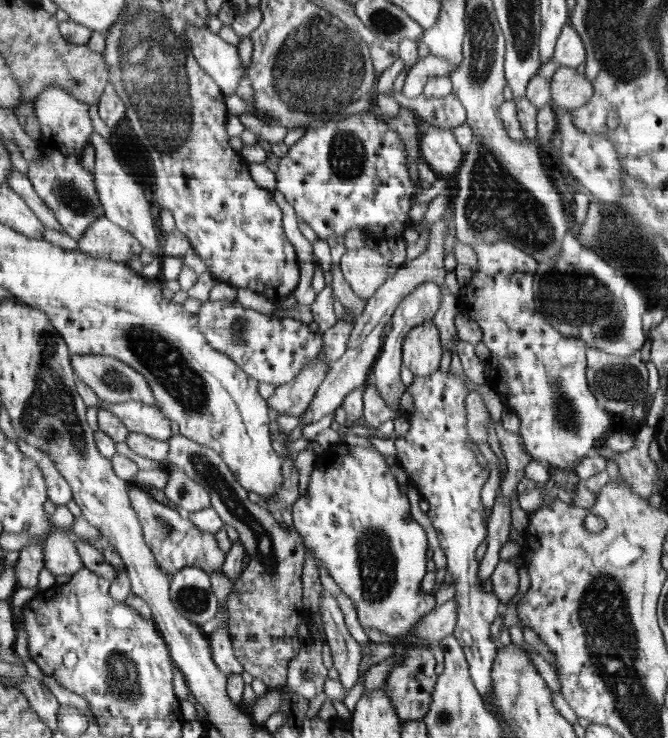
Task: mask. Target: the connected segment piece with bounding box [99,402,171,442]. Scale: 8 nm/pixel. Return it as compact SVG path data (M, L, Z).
M100 402L99 408L109 411L128 428L130 433L146 434L156 440L168 441L171 437L170 420L162 416L155 407L140 403L106 404Z

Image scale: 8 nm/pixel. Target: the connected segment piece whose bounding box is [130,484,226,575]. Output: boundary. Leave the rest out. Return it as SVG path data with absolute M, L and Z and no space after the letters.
M131 484L130 500L139 524L143 526L147 544L155 554L159 568L165 573L175 575L187 566L196 566L209 575L216 570L221 570L226 554L218 547L218 542L212 533L200 531L189 518L182 518L176 510L156 502L149 490L144 490L134 484Z

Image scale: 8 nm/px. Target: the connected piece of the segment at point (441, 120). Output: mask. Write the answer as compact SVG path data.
M453 92L440 100L426 100L426 104L418 104L415 115L424 120L427 126L454 130L467 120L467 109Z

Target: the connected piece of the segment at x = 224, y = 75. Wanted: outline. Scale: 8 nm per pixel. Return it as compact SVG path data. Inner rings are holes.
M187 26L187 42L195 59L220 85L225 95L235 94L246 68L238 48L220 38L215 30Z

